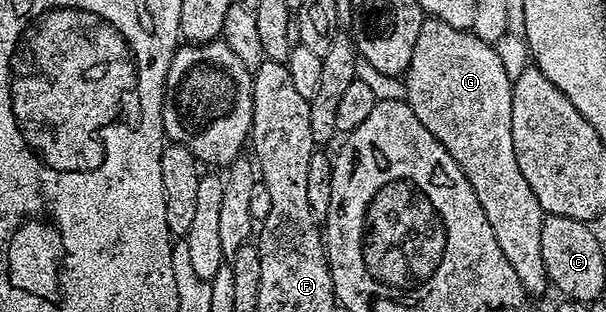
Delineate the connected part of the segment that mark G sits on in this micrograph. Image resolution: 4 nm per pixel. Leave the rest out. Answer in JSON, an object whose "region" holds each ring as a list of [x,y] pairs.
{"region":[[[425,19],[422,31],[418,31],[418,43],[414,43],[410,67],[402,78],[408,89],[408,106],[414,115],[418,115],[418,119],[422,119],[426,131],[430,131],[430,135],[434,135],[434,139],[438,139],[438,143],[450,151],[454,163],[458,163],[466,175],[470,187],[474,187],[474,195],[478,195],[478,203],[482,203],[482,211],[486,211],[486,219],[490,219],[490,227],[494,227],[494,239],[498,239],[502,255],[506,255],[518,279],[522,279],[522,287],[526,287],[526,291],[533,295],[539,295],[544,288],[547,290],[550,282],[546,263],[542,263],[542,223],[546,214],[515,158],[511,134],[514,79],[506,75],[502,68],[502,59],[498,59],[496,46],[486,44],[467,29],[455,29],[450,27],[450,23]]]}

